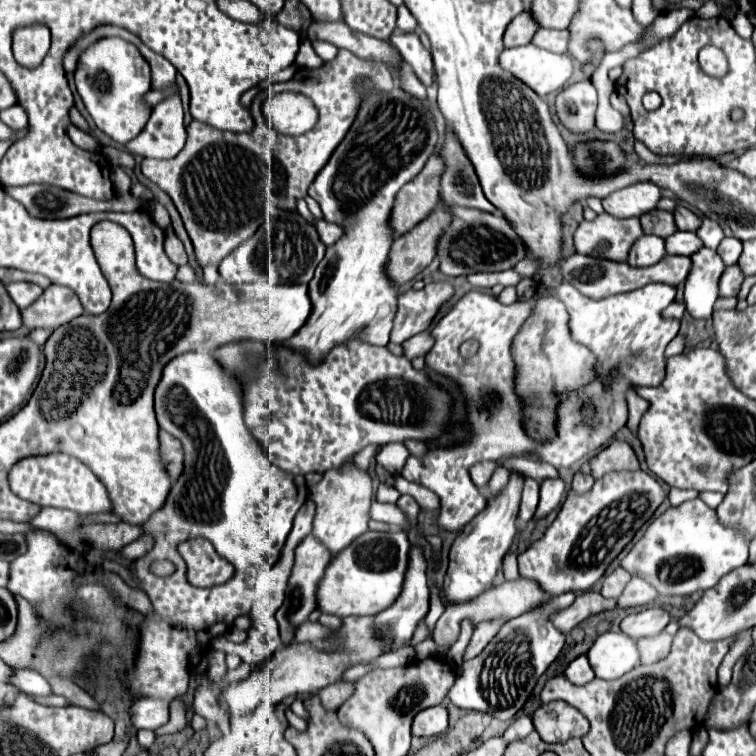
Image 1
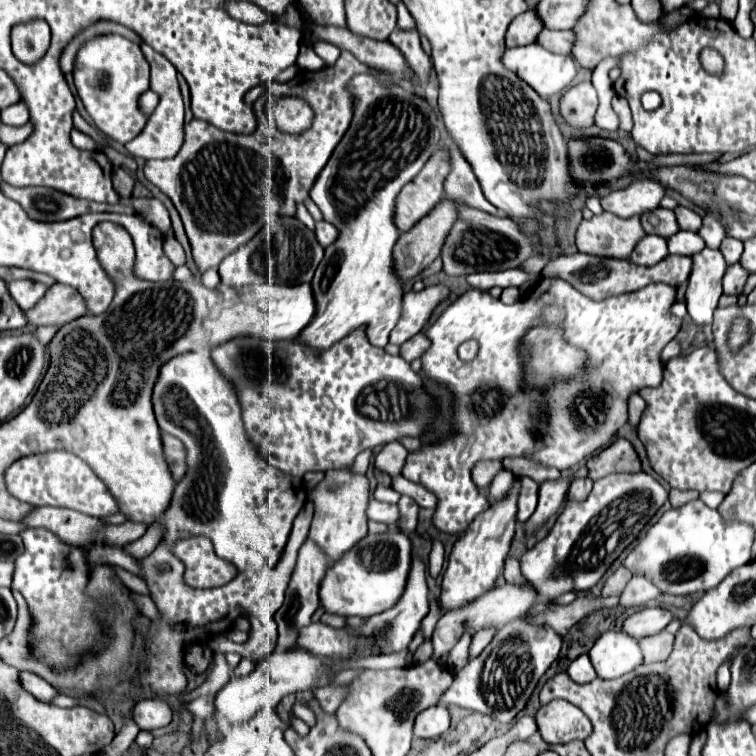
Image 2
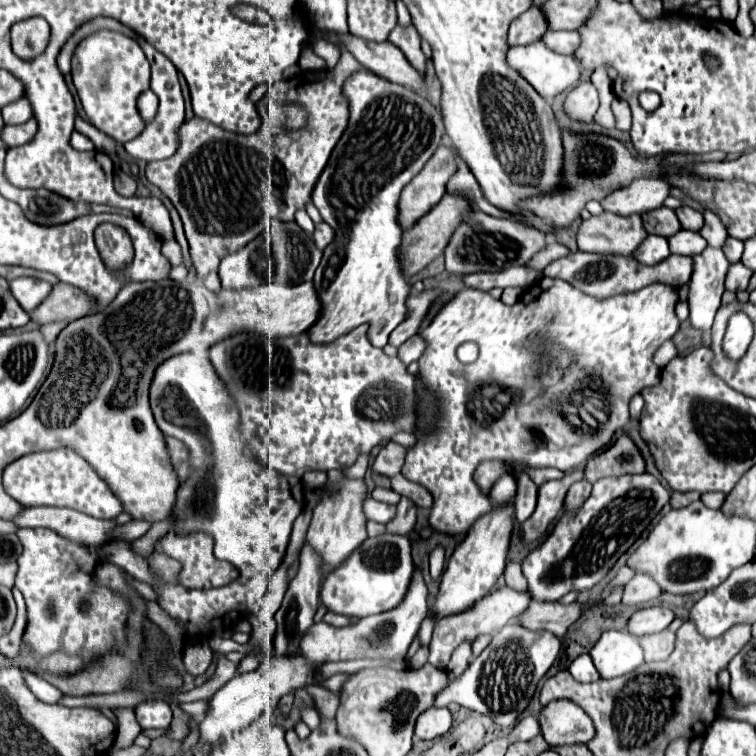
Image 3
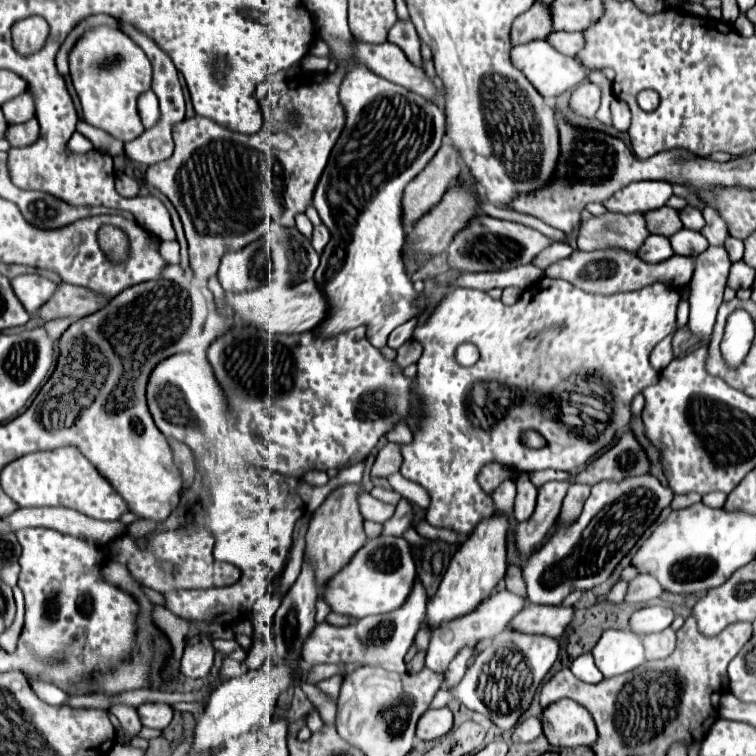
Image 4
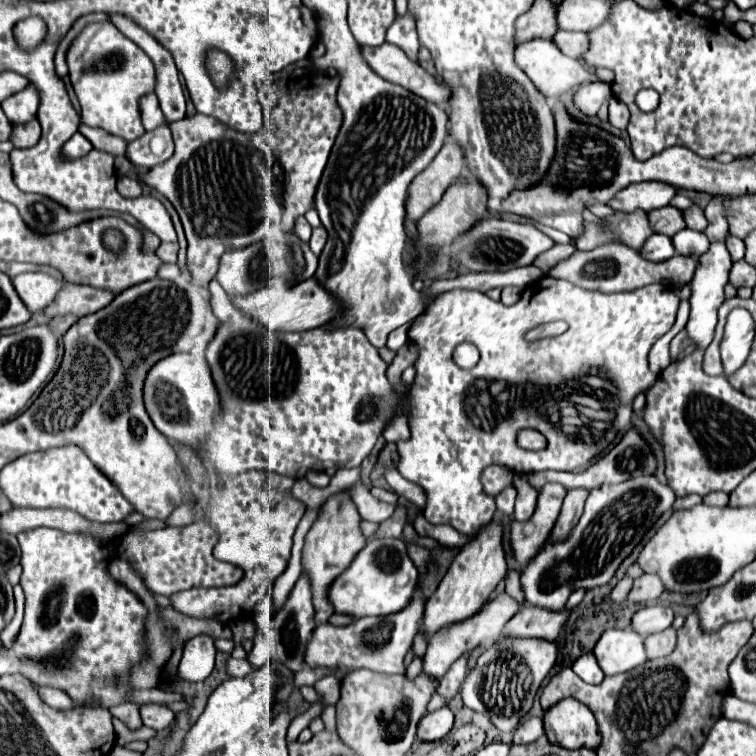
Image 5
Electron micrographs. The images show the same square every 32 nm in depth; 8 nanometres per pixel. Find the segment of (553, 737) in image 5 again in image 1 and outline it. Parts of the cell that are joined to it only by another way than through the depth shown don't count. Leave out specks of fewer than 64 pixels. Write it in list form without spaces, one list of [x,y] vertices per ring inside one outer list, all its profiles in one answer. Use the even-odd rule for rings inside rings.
[[[560,700],[542,704],[534,712],[534,724],[544,742],[568,742],[570,738],[586,736],[590,730],[584,714]]]

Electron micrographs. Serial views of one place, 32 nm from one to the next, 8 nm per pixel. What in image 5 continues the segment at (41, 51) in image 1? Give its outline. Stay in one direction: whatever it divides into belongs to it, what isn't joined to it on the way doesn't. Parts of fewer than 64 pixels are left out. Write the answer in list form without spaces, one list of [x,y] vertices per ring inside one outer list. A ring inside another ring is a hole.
[[[26,18],[24,22],[16,24],[16,40],[22,48],[34,48],[40,40],[44,40],[44,22],[40,18]]]

